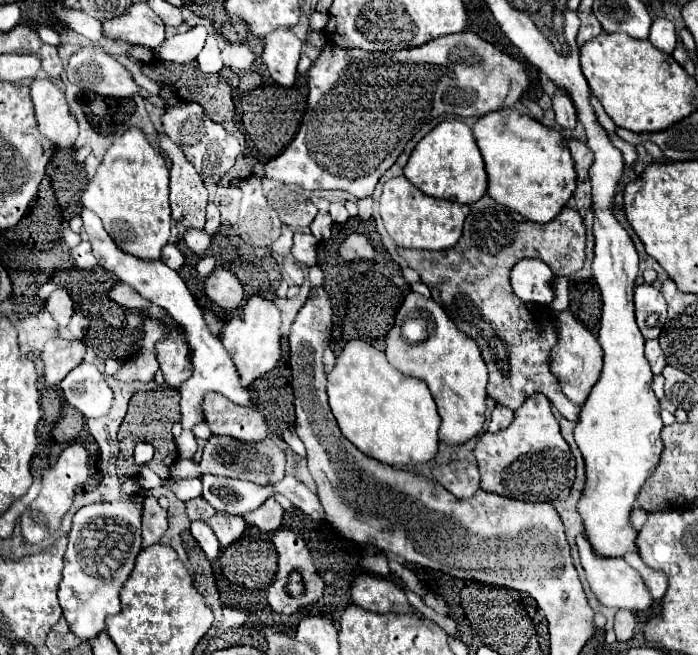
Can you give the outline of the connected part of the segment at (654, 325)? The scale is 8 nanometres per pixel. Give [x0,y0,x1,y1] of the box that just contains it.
[634,283,666,339]

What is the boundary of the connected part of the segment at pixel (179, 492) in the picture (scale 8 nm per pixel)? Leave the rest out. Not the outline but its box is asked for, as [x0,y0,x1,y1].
[172,477,202,501]

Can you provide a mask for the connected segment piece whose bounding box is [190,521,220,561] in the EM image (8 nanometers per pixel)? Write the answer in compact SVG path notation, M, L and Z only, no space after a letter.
M194 521L194 523L190 525L190 533L192 533L192 537L200 543L200 547L202 547L202 551L206 553L208 561L214 561L214 559L218 557L218 553L220 553L220 545L218 545L218 539L216 539L214 531L212 531L206 523Z

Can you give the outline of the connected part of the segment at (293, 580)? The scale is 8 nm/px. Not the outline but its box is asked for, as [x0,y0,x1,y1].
[286,571,304,597]

